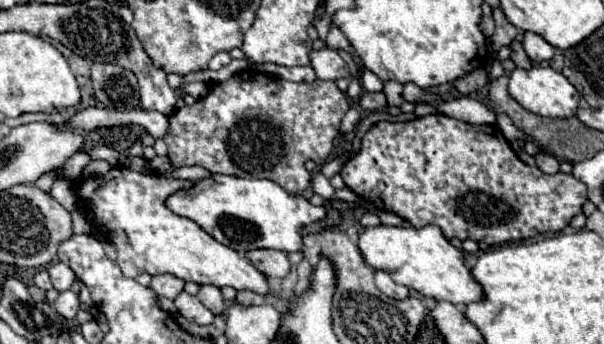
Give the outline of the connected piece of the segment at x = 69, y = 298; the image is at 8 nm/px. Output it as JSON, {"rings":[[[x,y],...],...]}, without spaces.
{"rings":[[[61,291],[53,305],[55,305],[57,313],[63,315],[65,319],[75,319],[75,315],[79,311],[79,299],[73,291]]]}

